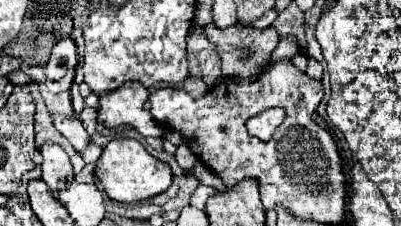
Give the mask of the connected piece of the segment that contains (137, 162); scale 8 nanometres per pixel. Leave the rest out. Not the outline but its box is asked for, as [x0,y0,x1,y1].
[95,138,173,204]

